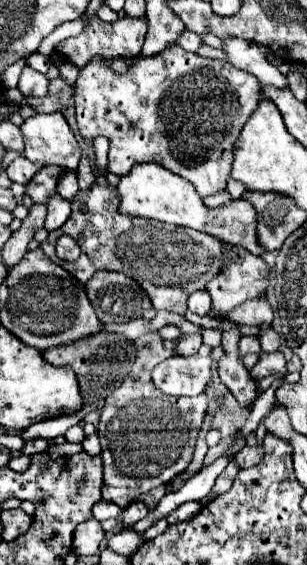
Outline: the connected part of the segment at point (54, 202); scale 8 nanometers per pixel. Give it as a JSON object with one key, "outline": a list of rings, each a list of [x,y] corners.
{"outline":[[[54,193],[54,195],[48,199],[46,207],[48,207],[48,217],[46,217],[44,227],[46,227],[48,231],[54,231],[54,229],[62,227],[62,225],[66,223],[66,219],[70,217],[70,203],[64,201],[64,197],[60,197],[58,193]]]}

